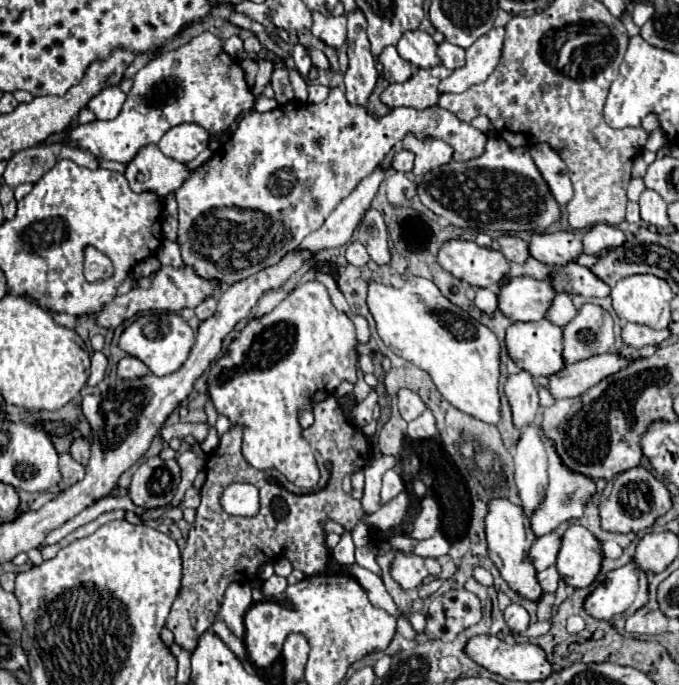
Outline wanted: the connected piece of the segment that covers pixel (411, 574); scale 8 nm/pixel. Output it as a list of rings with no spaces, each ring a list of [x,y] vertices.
[[[394,550],[392,578],[402,590],[414,590],[422,586],[422,580],[426,580],[428,576],[438,576],[440,572],[442,566],[434,558],[420,558],[402,550]]]

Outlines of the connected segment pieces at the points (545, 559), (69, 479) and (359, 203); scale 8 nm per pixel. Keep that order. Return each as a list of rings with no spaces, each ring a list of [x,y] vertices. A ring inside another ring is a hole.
[[[550,532],[546,536],[540,536],[530,550],[530,560],[534,564],[534,568],[540,572],[544,568],[548,568],[550,564],[556,562],[556,556],[560,552],[560,534],[558,532]]]
[[[70,452],[60,454],[60,472],[62,472],[62,484],[64,486],[72,486],[84,478],[84,466],[80,462],[72,460]]]
[[[376,168],[370,176],[366,176],[354,188],[354,192],[350,196],[346,196],[338,204],[338,208],[326,218],[322,228],[312,232],[312,236],[306,236],[296,250],[298,252],[310,252],[314,256],[320,250],[346,244],[352,238],[364,210],[370,206],[372,198],[376,196],[376,190],[378,190],[382,180],[384,180],[384,172]]]

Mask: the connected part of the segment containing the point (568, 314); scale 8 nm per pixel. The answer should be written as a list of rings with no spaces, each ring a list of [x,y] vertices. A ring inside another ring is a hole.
[[[558,294],[546,314],[546,318],[550,322],[554,322],[556,326],[566,326],[568,320],[572,320],[572,300],[566,294]]]

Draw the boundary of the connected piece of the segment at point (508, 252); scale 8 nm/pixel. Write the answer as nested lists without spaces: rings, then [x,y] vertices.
[[[500,236],[498,238],[500,242],[500,252],[510,260],[510,262],[516,262],[516,264],[524,264],[530,256],[528,252],[528,242],[524,242],[522,238],[516,238],[516,236]]]

